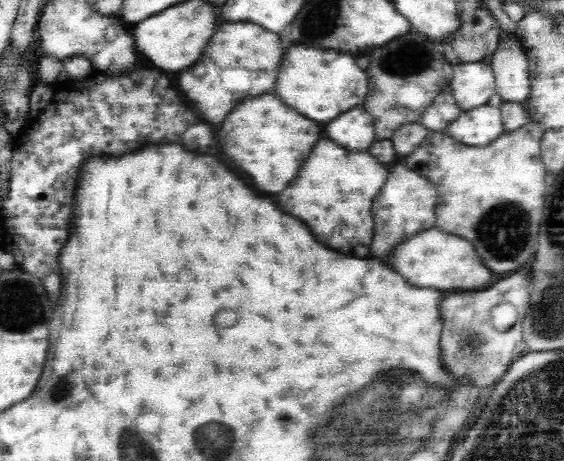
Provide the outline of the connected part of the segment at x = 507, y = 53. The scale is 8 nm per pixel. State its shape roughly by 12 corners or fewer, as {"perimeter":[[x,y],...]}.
{"perimeter":[[501,32],[491,56],[502,102],[530,95],[528,60],[518,38]]}

